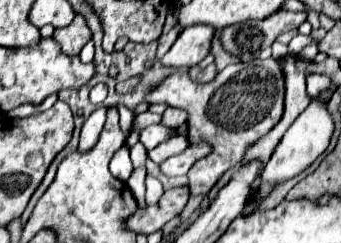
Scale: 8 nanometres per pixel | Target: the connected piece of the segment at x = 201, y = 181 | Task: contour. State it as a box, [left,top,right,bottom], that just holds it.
[146,59,284,193]

